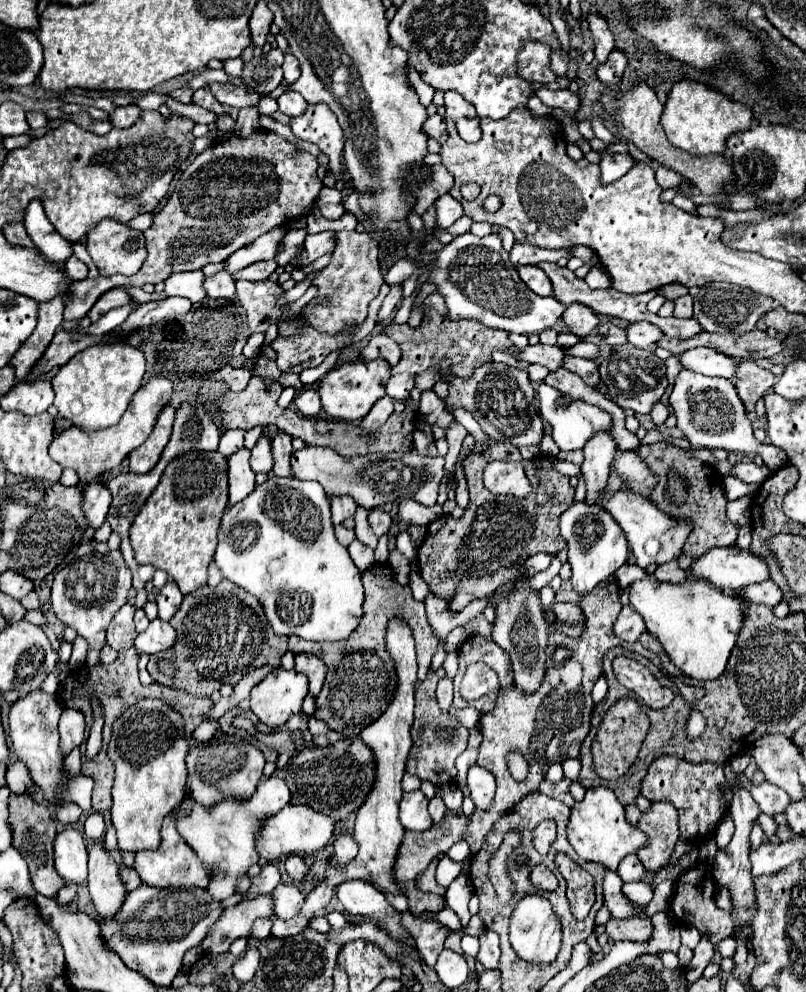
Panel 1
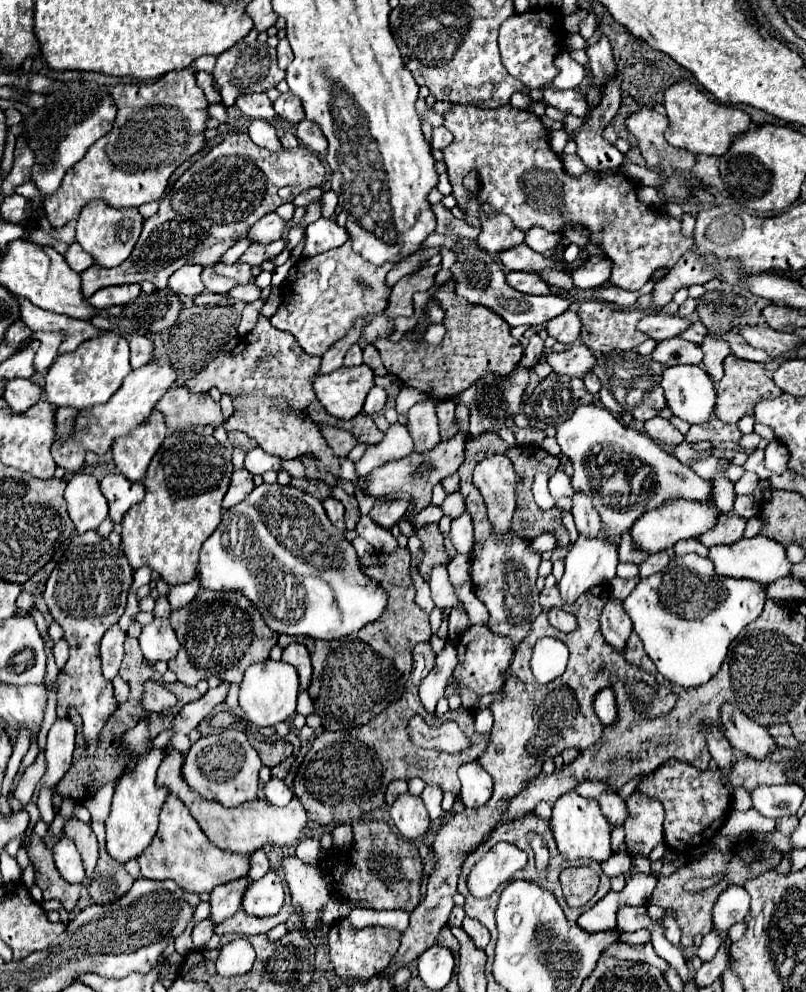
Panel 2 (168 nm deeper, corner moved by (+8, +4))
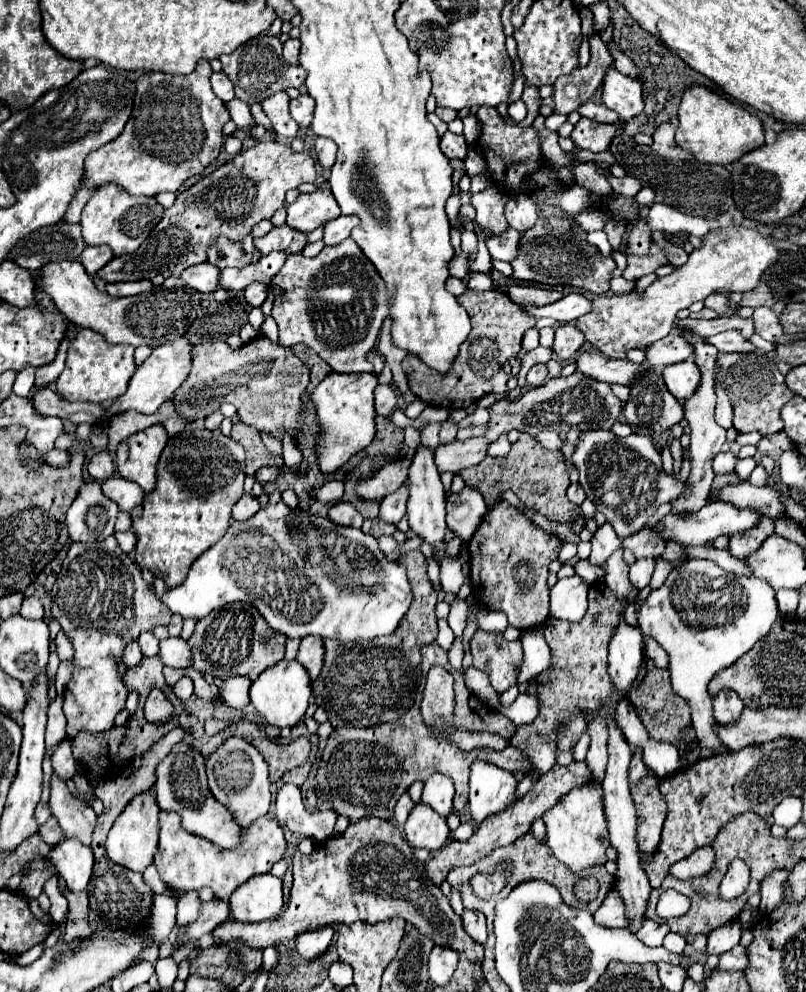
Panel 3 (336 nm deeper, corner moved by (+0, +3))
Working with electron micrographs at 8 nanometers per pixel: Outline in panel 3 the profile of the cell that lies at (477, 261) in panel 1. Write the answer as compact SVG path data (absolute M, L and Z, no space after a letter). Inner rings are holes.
M569 293L563 299L559 299L557 303L551 303L547 307L531 307L525 311L531 313L531 317L535 317L535 319L551 317L559 323L573 323L575 319L589 313L591 309L593 309L593 305L587 297L583 297L581 293Z

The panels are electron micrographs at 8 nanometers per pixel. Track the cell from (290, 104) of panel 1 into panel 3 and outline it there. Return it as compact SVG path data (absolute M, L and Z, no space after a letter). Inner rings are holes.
M299 95L291 99L291 117L299 123L299 127L309 127L315 111L315 101L309 95Z

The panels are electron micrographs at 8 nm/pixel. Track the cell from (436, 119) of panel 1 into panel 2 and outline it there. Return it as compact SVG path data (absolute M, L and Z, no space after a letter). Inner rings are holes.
M443 126L433 128L433 140L431 140L431 144L433 144L435 148L443 148L443 146L447 146L447 144L451 144L451 140L453 140L453 136L451 136L449 130L445 130Z

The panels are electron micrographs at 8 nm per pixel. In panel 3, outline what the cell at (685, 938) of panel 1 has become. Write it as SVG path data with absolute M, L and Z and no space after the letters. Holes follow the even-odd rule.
M669 933L669 935L665 937L665 941L663 941L663 947L665 947L667 951L673 951L673 953L683 953L685 947L687 947L687 943L685 943L685 939L683 939L681 935Z

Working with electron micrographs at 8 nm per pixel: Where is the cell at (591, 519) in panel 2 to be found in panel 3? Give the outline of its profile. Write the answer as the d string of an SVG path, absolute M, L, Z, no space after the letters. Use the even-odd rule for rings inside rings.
M605 523L603 527L599 527L599 529L595 531L595 535L593 535L593 539L591 539L591 545L593 545L591 557L589 557L591 565L603 565L603 563L607 561L607 557L609 557L615 549L621 547L621 541L617 539L613 527L611 527L609 523Z

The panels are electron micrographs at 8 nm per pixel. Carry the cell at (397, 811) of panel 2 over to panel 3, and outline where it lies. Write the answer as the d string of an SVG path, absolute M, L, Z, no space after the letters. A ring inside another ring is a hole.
M417 803L405 823L405 839L411 847L423 847L427 851L437 851L449 841L449 827L445 817L431 811L431 807Z

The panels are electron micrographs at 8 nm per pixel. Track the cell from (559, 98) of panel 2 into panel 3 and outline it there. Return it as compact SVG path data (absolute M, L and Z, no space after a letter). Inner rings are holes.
M593 101L583 103L577 111L581 113L581 117L589 117L589 119L599 121L599 123L617 123L617 121L619 121L619 117L617 117L615 111L607 109L607 107L601 105L601 103L593 103Z

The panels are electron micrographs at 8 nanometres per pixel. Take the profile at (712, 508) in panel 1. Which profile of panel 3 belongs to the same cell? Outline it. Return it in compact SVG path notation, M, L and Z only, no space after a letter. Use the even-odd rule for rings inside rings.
M763 517L763 521L755 529L749 529L747 533L735 533L735 535L731 535L729 553L733 557L737 557L737 559L747 559L751 553L755 553L759 549L759 545L769 535L773 535L773 529L775 529L775 523L769 517Z

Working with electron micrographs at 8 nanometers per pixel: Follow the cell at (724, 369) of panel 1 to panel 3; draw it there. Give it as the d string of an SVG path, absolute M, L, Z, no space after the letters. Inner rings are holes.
M675 331L655 341L653 345L647 345L645 349L645 359L651 367L665 367L671 363L681 363L689 357L693 357L691 345L687 345L687 341Z

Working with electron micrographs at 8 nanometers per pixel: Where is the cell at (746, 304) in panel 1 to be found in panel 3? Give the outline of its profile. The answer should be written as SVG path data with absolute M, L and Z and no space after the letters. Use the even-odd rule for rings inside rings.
M717 385L717 411L715 411L715 421L717 421L723 429L731 429L731 427L733 427L731 401L729 401L729 397L721 391L719 385Z

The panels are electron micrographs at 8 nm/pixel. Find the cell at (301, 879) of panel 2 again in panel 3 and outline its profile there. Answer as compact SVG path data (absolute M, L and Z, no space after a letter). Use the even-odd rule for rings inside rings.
M333 927L303 933L303 937L295 939L295 951L299 953L301 959L313 961L313 959L321 957L329 949L331 939L333 939Z

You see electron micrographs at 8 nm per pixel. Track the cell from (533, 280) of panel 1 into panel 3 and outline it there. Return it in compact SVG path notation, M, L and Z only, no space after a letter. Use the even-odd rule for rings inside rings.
M511 285L507 295L521 307L531 307L531 305L543 307L543 305L555 303L555 301L559 301L563 297L561 291L549 291L549 289L539 289L539 287L531 287L531 285L529 287Z

